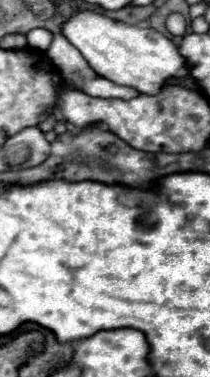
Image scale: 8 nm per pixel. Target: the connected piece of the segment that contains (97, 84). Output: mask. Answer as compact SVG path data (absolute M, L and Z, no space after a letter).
M54 35L54 41L46 51L46 57L54 65L54 69L58 69L64 75L64 79L72 81L80 91L92 97L132 99L138 95L136 89L130 89L126 85L116 85L114 81L100 77L64 35Z

